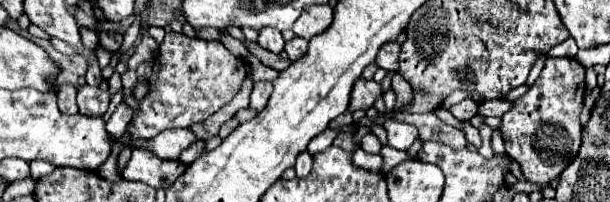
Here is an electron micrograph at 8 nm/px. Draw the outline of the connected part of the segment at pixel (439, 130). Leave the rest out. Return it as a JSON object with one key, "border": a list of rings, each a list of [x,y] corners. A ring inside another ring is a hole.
{"border":[[[395,112],[389,114],[389,118],[405,124],[413,124],[419,130],[421,140],[431,140],[431,142],[441,142],[445,146],[451,146],[453,150],[463,150],[467,148],[467,138],[461,130],[445,124],[439,120],[433,112],[429,114],[411,114],[411,112]]]}

